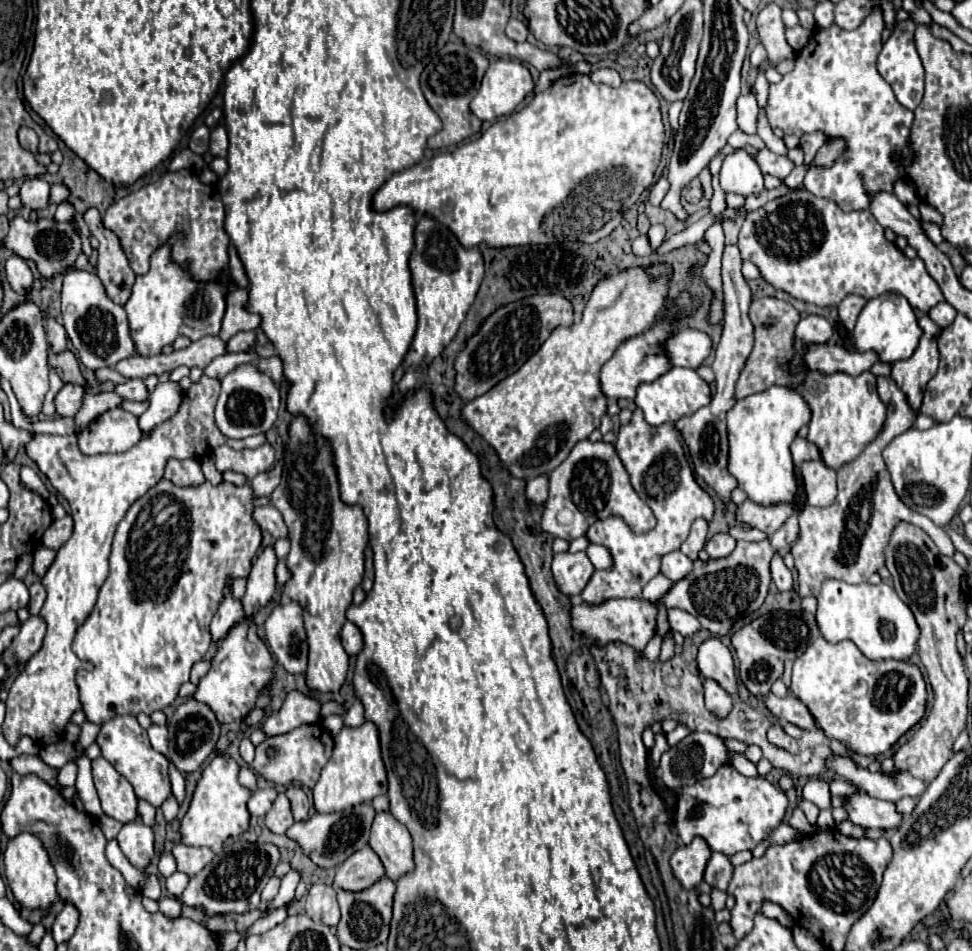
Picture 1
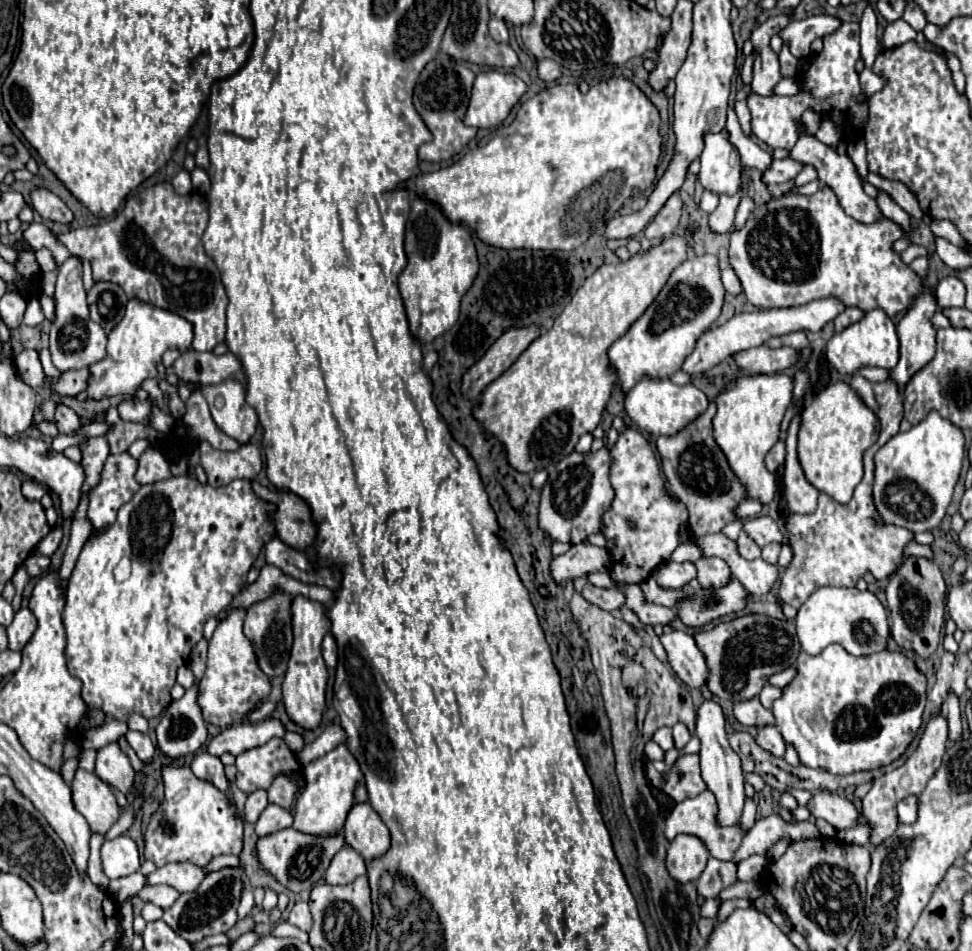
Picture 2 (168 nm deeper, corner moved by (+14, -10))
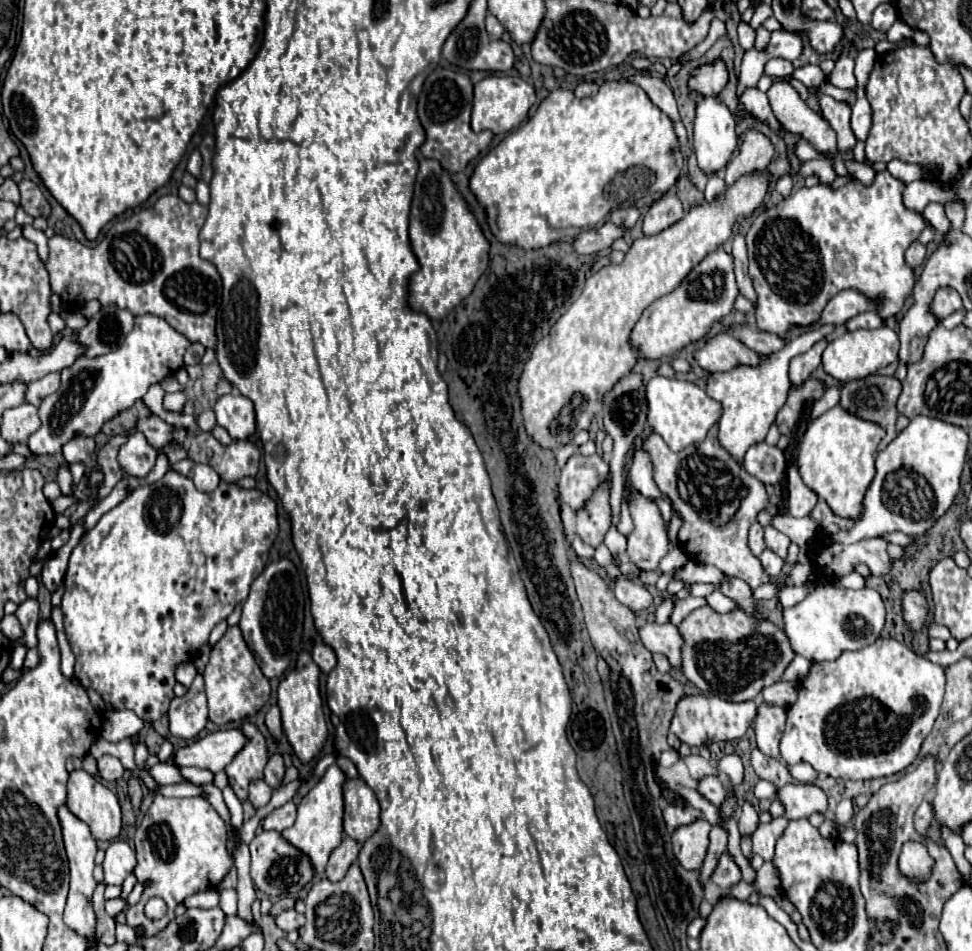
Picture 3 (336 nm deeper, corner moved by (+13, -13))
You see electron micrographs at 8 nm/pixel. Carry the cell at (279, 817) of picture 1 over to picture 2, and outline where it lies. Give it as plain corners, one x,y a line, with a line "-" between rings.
268,804
268,808
260,814
260,818
256,822
256,834
268,836
268,834
284,830
288,826
292,826
292,812
284,810
282,806

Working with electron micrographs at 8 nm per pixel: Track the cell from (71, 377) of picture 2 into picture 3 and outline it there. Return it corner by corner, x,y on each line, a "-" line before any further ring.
49,373
49,375
45,375
45,377
37,379
37,381
31,381
29,389
25,393
25,401
39,407
41,401
47,395
51,395
51,393
55,393
59,389
59,385
61,385
61,375
59,373

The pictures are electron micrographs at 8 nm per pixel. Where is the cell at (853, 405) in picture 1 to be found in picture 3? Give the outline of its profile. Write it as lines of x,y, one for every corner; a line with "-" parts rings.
841,405
825,411
809,423
799,443
799,473
809,489
813,489
839,517
857,519
861,513
861,497
875,475
875,449
885,437
885,429
873,421
859,419

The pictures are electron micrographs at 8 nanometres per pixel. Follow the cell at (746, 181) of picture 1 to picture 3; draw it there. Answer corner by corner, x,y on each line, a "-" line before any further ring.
703,97
697,101
697,117
695,117
695,141
693,149
699,161
699,167
705,175
715,175
725,171
733,153
737,151
737,133
735,133
735,117
721,103
721,99

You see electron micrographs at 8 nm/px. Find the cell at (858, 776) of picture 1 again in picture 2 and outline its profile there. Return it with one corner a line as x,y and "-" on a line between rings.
916,796
904,798
904,800
896,806
896,810
898,810
898,818
900,818
902,824
912,824
912,822
916,822
916,818
918,818
918,798
916,798

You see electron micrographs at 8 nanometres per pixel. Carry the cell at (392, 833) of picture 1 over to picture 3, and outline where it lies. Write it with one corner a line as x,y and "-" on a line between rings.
347,779
343,831
357,843
365,843
379,829
379,801
361,779

